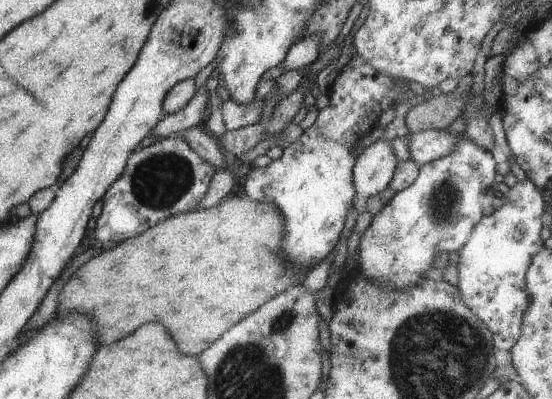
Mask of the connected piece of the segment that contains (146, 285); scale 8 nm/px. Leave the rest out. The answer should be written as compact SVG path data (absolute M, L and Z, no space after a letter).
M232 195L210 208L168 217L144 234L117 243L81 265L60 290L57 317L70 311L84 313L97 324L97 346L112 344L132 334L138 326L154 322L156 298L156 322L166 326L183 355L199 355L232 325L297 282L290 278L295 268L287 265L285 256L281 255L284 222L280 209L272 201L258 203L250 197Z

